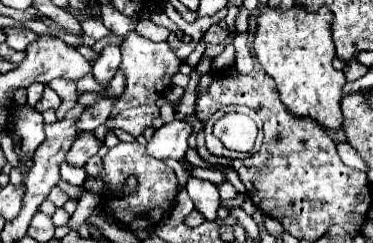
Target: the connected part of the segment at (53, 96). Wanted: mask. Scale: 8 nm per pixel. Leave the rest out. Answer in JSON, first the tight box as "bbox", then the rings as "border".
{"bbox":[34,86,60,112],"border":[[[46,86],[42,98],[38,100],[38,104],[36,104],[34,108],[36,108],[38,112],[44,112],[44,110],[48,110],[48,108],[58,108],[58,106],[60,106],[60,96],[58,96],[50,86]]]}

